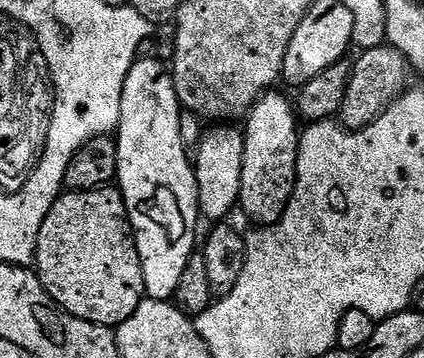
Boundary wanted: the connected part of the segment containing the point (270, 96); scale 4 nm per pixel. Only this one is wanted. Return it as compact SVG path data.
M279 91L263 93L244 118L244 159L238 205L255 226L274 225L284 215L296 187L300 121L295 106Z

